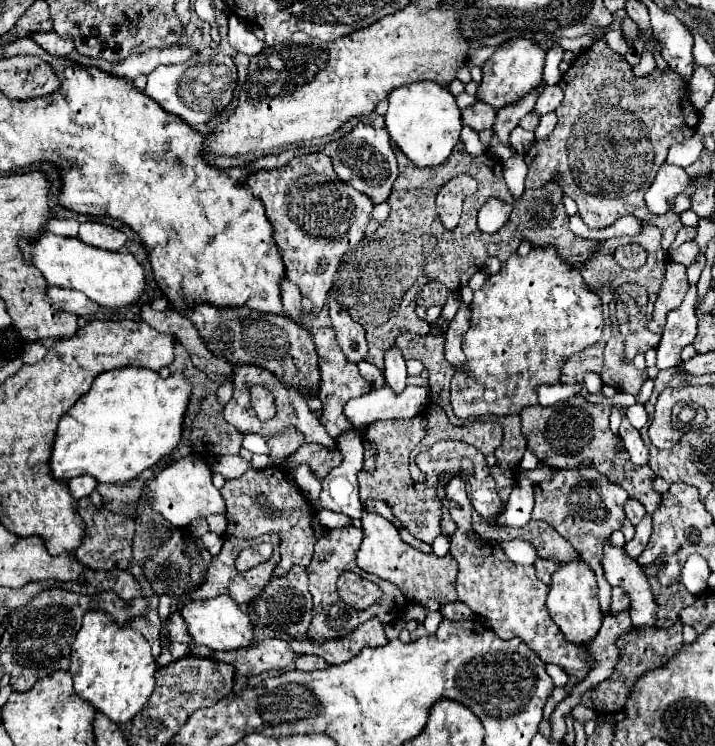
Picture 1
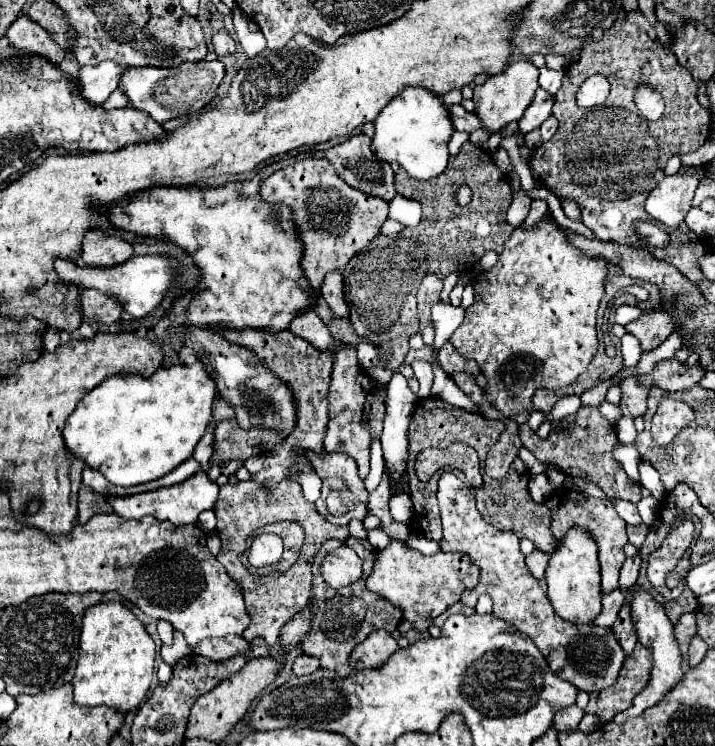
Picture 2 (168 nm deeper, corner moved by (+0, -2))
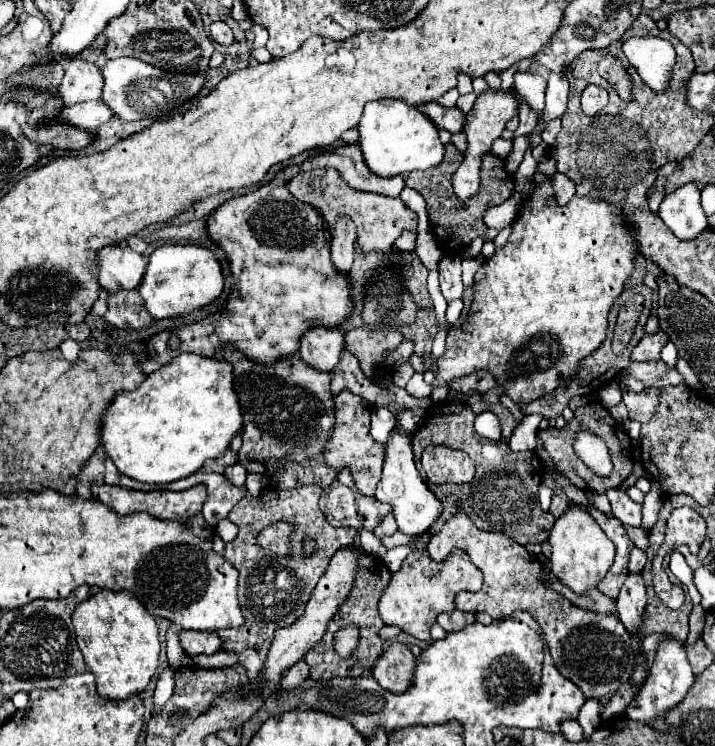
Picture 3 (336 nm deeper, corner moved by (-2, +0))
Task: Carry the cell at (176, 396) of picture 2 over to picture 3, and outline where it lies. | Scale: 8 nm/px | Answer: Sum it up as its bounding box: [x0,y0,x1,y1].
[100,353,242,483]

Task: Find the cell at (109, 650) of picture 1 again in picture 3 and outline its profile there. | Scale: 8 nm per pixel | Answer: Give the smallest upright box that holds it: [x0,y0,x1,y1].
[72,589,160,701]

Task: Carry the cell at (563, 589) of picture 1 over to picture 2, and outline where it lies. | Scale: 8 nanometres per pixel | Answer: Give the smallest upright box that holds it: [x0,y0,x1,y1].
[546,527,602,623]

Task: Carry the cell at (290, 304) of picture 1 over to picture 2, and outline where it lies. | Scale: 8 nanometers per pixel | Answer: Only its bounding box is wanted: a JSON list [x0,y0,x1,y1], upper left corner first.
[290,311,344,351]

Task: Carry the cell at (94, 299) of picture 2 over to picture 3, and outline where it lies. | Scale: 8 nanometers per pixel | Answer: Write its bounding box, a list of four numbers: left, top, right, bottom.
[104,289,152,329]

